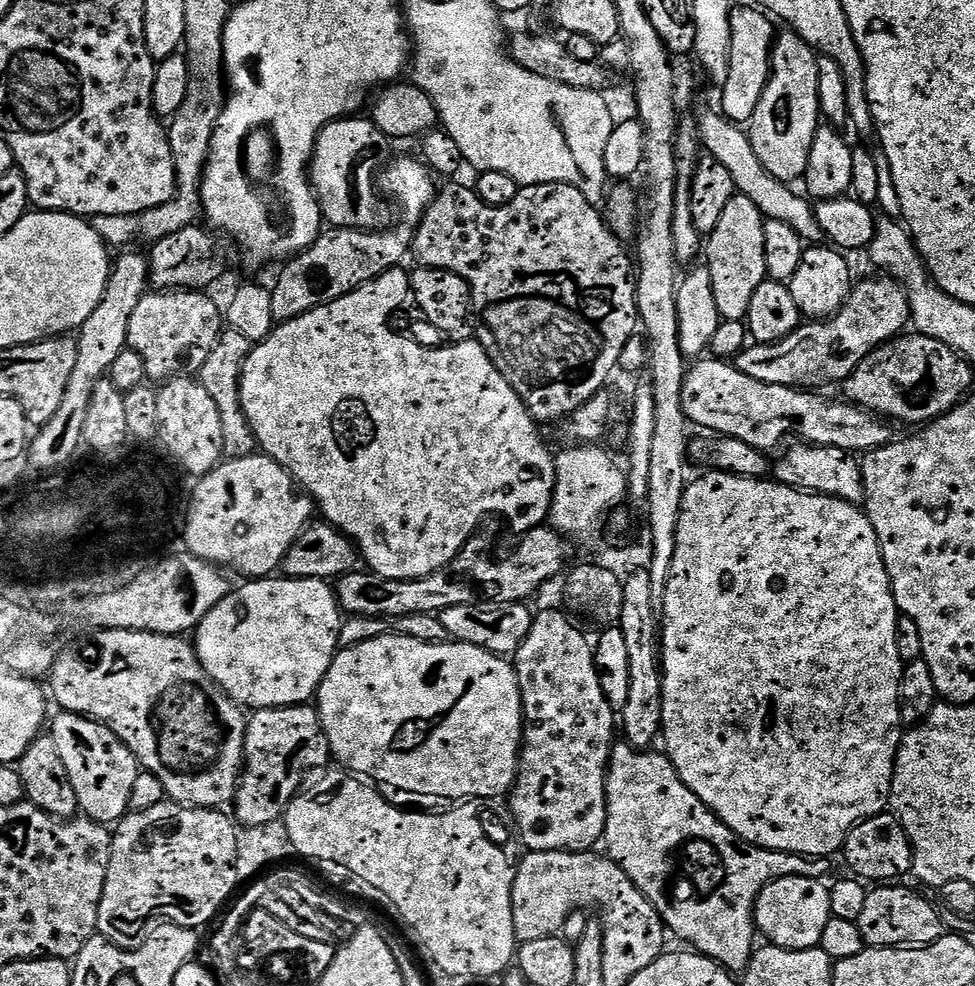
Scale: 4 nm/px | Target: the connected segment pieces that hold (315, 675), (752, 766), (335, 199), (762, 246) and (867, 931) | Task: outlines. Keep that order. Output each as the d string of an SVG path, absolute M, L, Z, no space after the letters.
M252 578L244 585L233 587L226 598L222 598L222 602L218 602L218 606L214 606L214 610L210 610L210 614L206 614L206 618L202 618L202 622L194 630L194 647L196 656L200 659L201 666L206 670L206 674L210 674L210 678L214 678L217 686L227 694L229 698L235 700L237 704L248 710L259 710L261 708L294 708L304 706L315 697L320 690L321 682L326 678L326 670L330 670L332 659L335 658L340 648L340 626L342 623L342 609L339 602L336 601L336 594L333 585L326 580L294 580L291 578Z
M713 470L705 476L700 476L685 487L682 498L682 511L678 522L674 562L670 566L670 578L666 586L664 611L662 613L662 744L672 765L678 770L682 782L699 798L716 817L734 834L746 838L746 842L757 844L770 850L793 852L803 856L831 857L831 852L839 853L844 843L857 824L868 820L871 816L879 816L889 807L892 795L892 775L896 769L896 751L900 748L902 721L900 719L900 679L904 673L905 661L900 660L900 636L896 631L900 628L901 613L896 607L896 599L892 593L892 583L884 565L884 555L878 542L878 534L870 522L868 513L863 507L839 500L834 496L820 496L817 492L803 492L801 488L792 488L781 484L772 478L756 479L748 476L738 476L732 472Z
M360 118L332 120L320 132L310 165L312 189L320 203L320 215L331 227L384 230L393 223L394 212L378 187L378 173L389 159L390 138L371 119L356 119Z
M737 195L730 198L718 226L706 240L706 266L710 270L710 282L714 282L714 302L721 320L744 320L750 310L750 298L754 290L762 286L768 275L766 270L766 238L764 216L750 202L750 198Z
M876 886L866 898L859 926L865 945L870 948L903 948L932 944L945 935L946 928L936 913L936 908L924 896L911 892L908 888L896 886Z

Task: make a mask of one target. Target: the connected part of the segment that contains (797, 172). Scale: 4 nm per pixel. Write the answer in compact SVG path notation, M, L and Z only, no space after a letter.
M791 30L775 37L772 45L771 76L747 129L758 162L768 173L785 182L799 181L810 158L814 134L822 123L818 98L818 54Z

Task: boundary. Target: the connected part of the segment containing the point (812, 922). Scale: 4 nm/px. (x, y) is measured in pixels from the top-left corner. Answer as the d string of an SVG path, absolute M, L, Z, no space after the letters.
M783 876L771 880L758 894L756 899L756 926L761 937L764 936L769 945L790 950L806 950L818 948L823 932L826 931L826 922L833 918L830 906L830 888L823 879L815 880L809 876Z

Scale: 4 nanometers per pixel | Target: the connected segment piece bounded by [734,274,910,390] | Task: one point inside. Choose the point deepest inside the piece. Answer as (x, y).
(827, 350)

